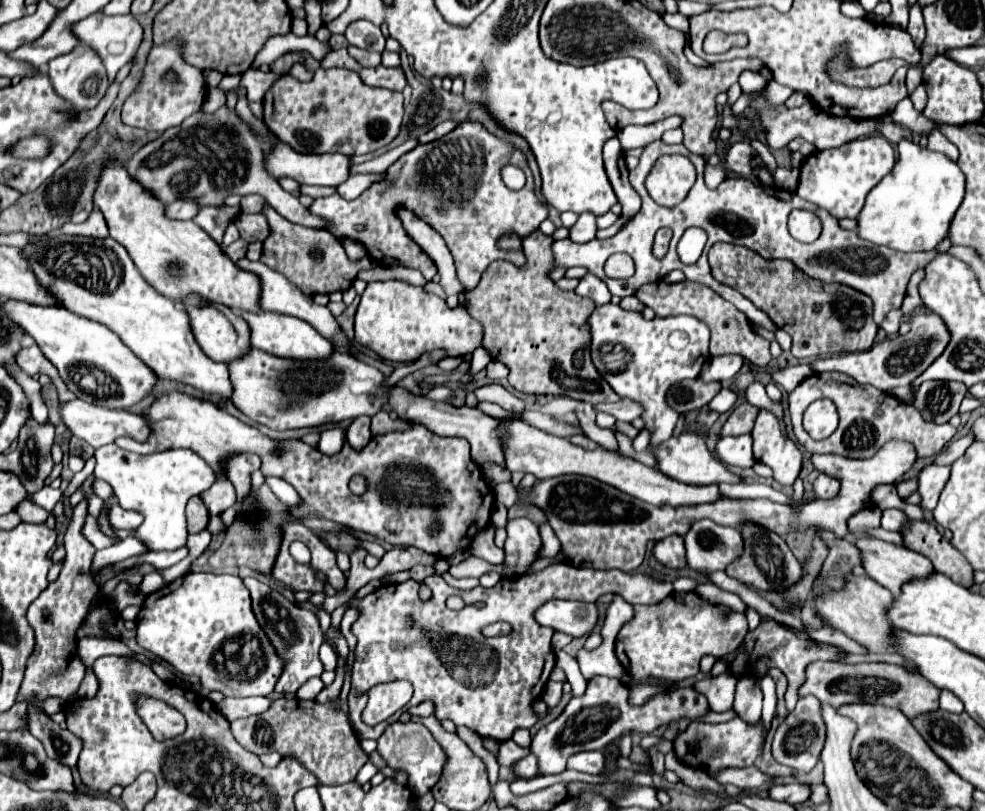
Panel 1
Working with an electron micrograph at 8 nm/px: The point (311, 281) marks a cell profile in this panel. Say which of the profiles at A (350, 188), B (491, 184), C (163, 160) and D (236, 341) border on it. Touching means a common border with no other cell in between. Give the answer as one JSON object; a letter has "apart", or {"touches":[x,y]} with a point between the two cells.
{"A":"apart","B":{"touches":[372,259]},"C":{"touches":[293,222]},"D":"apart"}

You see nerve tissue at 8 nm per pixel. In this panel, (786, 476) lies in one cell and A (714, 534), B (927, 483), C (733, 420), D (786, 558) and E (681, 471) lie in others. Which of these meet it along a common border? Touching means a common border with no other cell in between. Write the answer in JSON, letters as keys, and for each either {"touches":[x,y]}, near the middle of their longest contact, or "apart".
{"A":"apart","B":"apart","C":{"touches":[753,420]},"D":"apart","E":"apart"}

